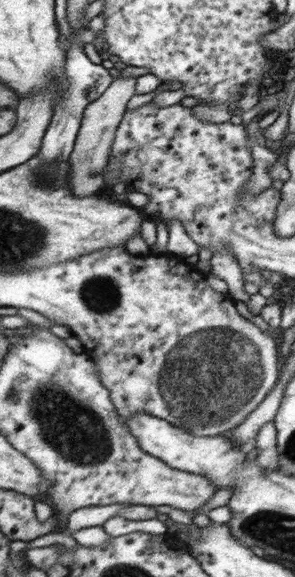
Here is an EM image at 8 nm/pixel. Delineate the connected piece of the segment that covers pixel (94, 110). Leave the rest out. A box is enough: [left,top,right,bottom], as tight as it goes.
[69,77,135,197]

